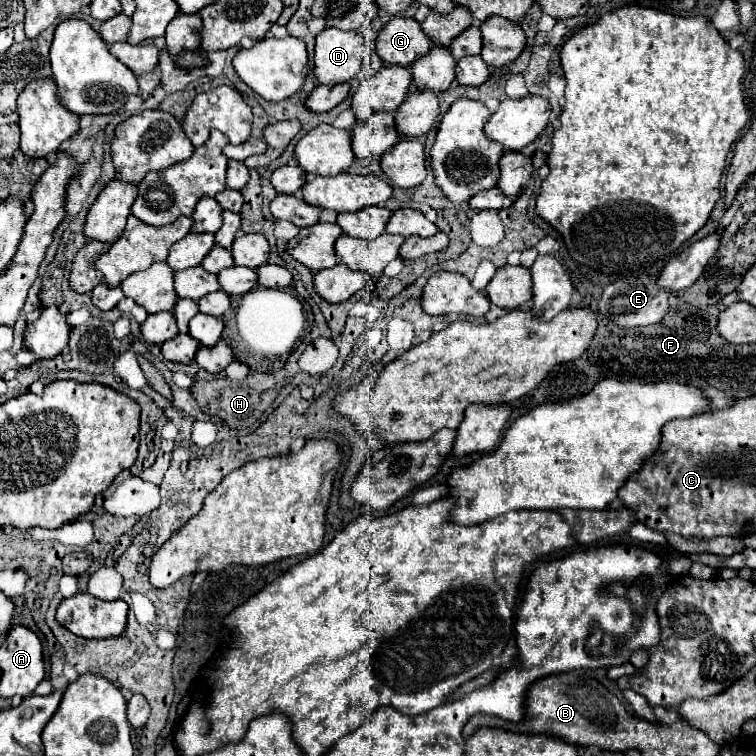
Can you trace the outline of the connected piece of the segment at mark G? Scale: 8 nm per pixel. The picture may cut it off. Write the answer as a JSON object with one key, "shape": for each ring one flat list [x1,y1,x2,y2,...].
{"shape":[[394,16,378,34,376,52,384,62,410,66,418,56,428,54,432,42,424,38,420,24,414,18]]}

